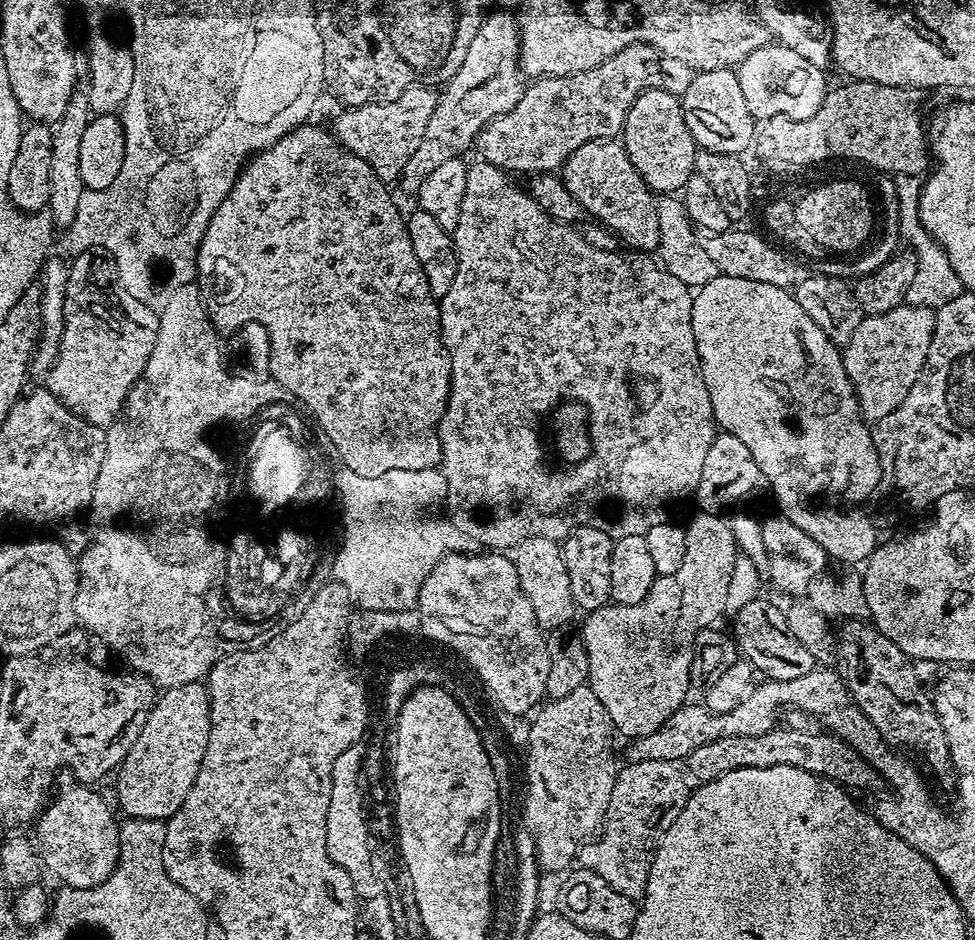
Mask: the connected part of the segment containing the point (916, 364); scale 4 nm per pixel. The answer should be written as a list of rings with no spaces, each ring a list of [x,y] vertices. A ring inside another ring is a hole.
[[[903,303],[899,308],[886,310],[886,314],[877,316],[865,316],[860,321],[858,330],[854,330],[854,338],[843,345],[842,355],[844,357],[844,369],[850,378],[850,382],[856,391],[856,397],[860,403],[860,413],[865,421],[875,422],[886,418],[902,402],[920,378],[928,363],[928,352],[932,348],[932,334],[936,331],[936,317],[931,308],[915,308],[912,304]]]

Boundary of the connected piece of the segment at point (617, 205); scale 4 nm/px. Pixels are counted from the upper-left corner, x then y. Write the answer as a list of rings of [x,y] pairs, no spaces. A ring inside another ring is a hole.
[[[619,139],[588,140],[586,146],[578,146],[578,150],[571,152],[564,162],[562,179],[566,190],[581,204],[583,211],[592,215],[596,219],[593,221],[603,225],[613,237],[621,236],[623,242],[636,252],[652,252],[659,247],[657,197],[642,174],[638,174],[634,162],[630,162]]]

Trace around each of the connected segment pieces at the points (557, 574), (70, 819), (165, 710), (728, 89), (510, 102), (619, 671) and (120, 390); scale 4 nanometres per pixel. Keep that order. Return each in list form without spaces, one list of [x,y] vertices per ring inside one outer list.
[[[527,536],[526,539],[517,544],[511,553],[512,565],[518,570],[518,582],[530,602],[534,606],[534,618],[538,618],[541,628],[545,633],[552,634],[555,628],[564,628],[572,620],[572,615],[577,615],[578,609],[574,598],[570,594],[570,574],[566,574],[566,562],[559,543],[550,536]]]
[[[75,786],[68,788],[54,803],[39,817],[40,823],[40,844],[38,840],[38,855],[43,867],[52,876],[57,876],[61,880],[63,887],[68,890],[87,890],[97,888],[99,884],[104,884],[112,877],[113,872],[120,862],[122,845],[120,842],[121,825],[116,824],[112,817],[112,812],[108,809],[108,804],[93,789],[88,786]]]
[[[203,683],[187,684],[167,689],[153,704],[148,720],[140,729],[130,751],[119,769],[120,785],[116,792],[120,795],[120,808],[128,818],[136,820],[155,820],[167,822],[183,808],[190,790],[200,773],[202,762],[206,758],[206,746],[210,742],[212,714],[208,701],[208,689]]]
[[[730,68],[706,70],[696,72],[693,77],[688,86],[686,84],[683,87],[679,101],[686,118],[686,126],[697,149],[731,156],[744,154],[748,147],[751,149],[756,138],[758,121],[750,114],[750,106],[746,106],[742,82],[738,82],[736,72]]]
[[[495,10],[488,17],[484,16],[479,21],[477,33],[472,37],[468,48],[463,49],[460,65],[448,84],[448,89],[439,93],[436,108],[430,114],[426,122],[424,137],[418,141],[418,150],[410,154],[406,166],[400,169],[398,184],[408,191],[408,194],[415,194],[426,182],[427,176],[434,171],[434,166],[442,166],[442,162],[450,162],[457,159],[468,147],[477,143],[480,131],[487,126],[494,118],[514,110],[522,98],[526,87],[525,77],[520,71],[520,25],[517,17],[508,10]]]
[[[697,511],[697,516],[693,518],[689,524],[686,524],[684,533],[686,534],[686,558],[682,562],[682,566],[678,570],[678,574],[667,578],[657,579],[655,586],[650,590],[650,594],[640,604],[634,606],[626,606],[625,604],[613,603],[611,606],[605,606],[597,612],[587,613],[584,624],[584,633],[582,639],[586,646],[586,654],[588,655],[588,683],[587,687],[594,690],[594,694],[598,694],[598,702],[602,702],[602,706],[606,706],[606,714],[610,714],[613,729],[617,733],[620,732],[624,736],[652,736],[655,737],[660,729],[665,727],[668,722],[684,707],[688,696],[688,683],[694,680],[693,659],[694,649],[697,647],[696,639],[699,638],[700,632],[707,630],[711,624],[716,624],[720,620],[720,615],[727,613],[727,594],[730,591],[732,575],[735,572],[735,566],[738,563],[738,549],[736,539],[732,533],[732,525],[727,519],[723,520],[723,515]]]
[[[95,251],[77,252],[73,259],[76,261],[71,261],[68,284],[64,287],[64,329],[60,350],[52,367],[47,369],[46,387],[83,420],[108,426],[123,413],[129,392],[143,377],[144,367],[150,362],[156,345],[160,321],[145,301],[134,298],[117,282],[118,277],[111,267],[100,268],[96,256]]]

